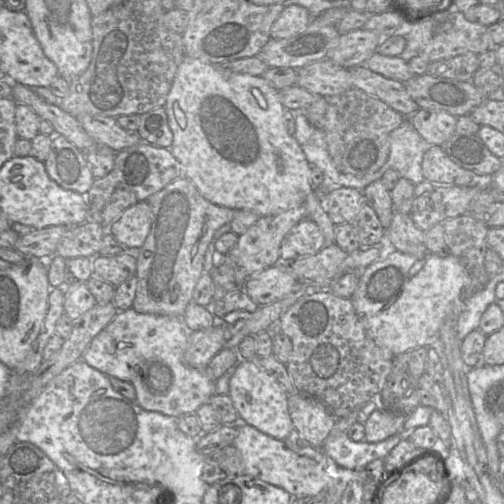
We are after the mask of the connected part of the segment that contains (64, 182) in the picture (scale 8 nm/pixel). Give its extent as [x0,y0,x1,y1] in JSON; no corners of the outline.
[44,134,95,196]

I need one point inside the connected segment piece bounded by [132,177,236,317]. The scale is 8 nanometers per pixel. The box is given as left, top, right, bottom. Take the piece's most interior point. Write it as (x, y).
(170, 264)

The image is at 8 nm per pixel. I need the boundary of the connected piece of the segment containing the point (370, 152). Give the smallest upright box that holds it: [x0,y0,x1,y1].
[323,88,406,176]

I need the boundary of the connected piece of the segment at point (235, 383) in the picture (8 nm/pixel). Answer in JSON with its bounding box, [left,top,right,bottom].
[229,359,294,440]

